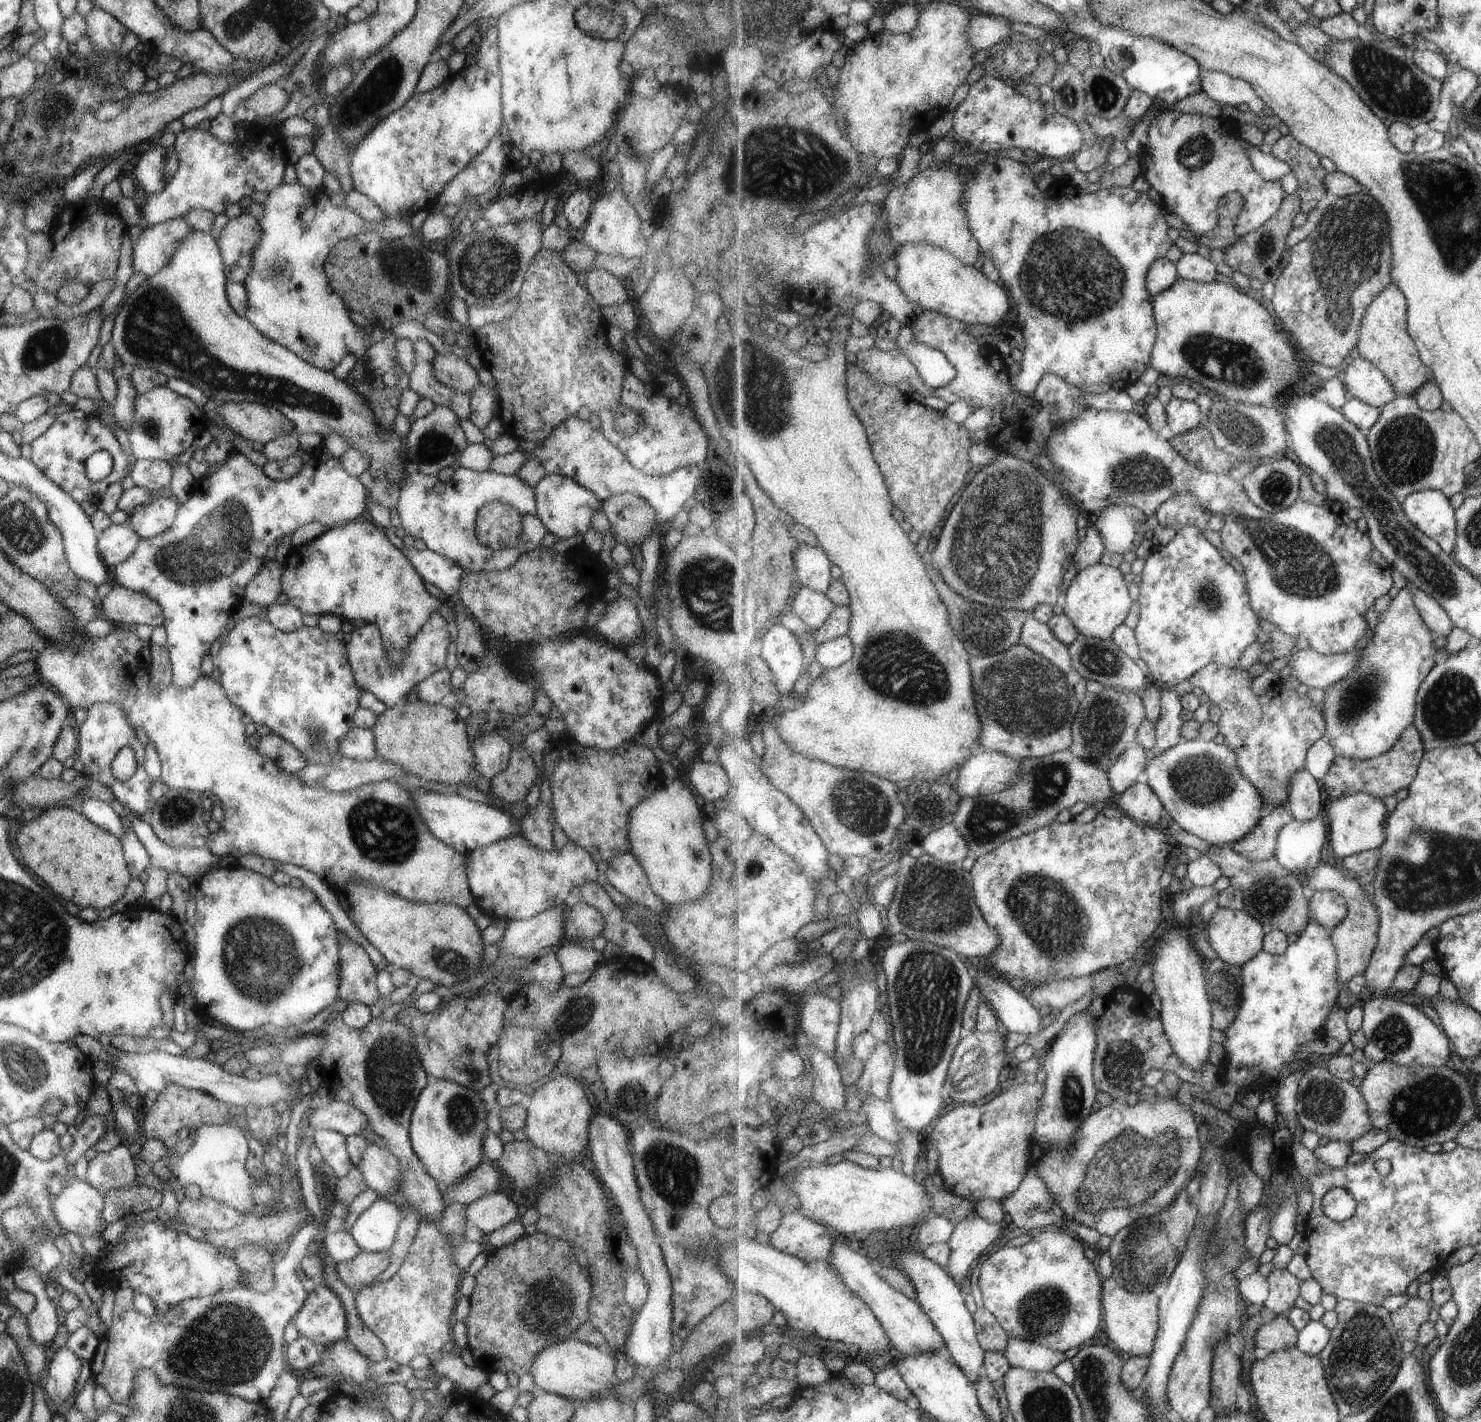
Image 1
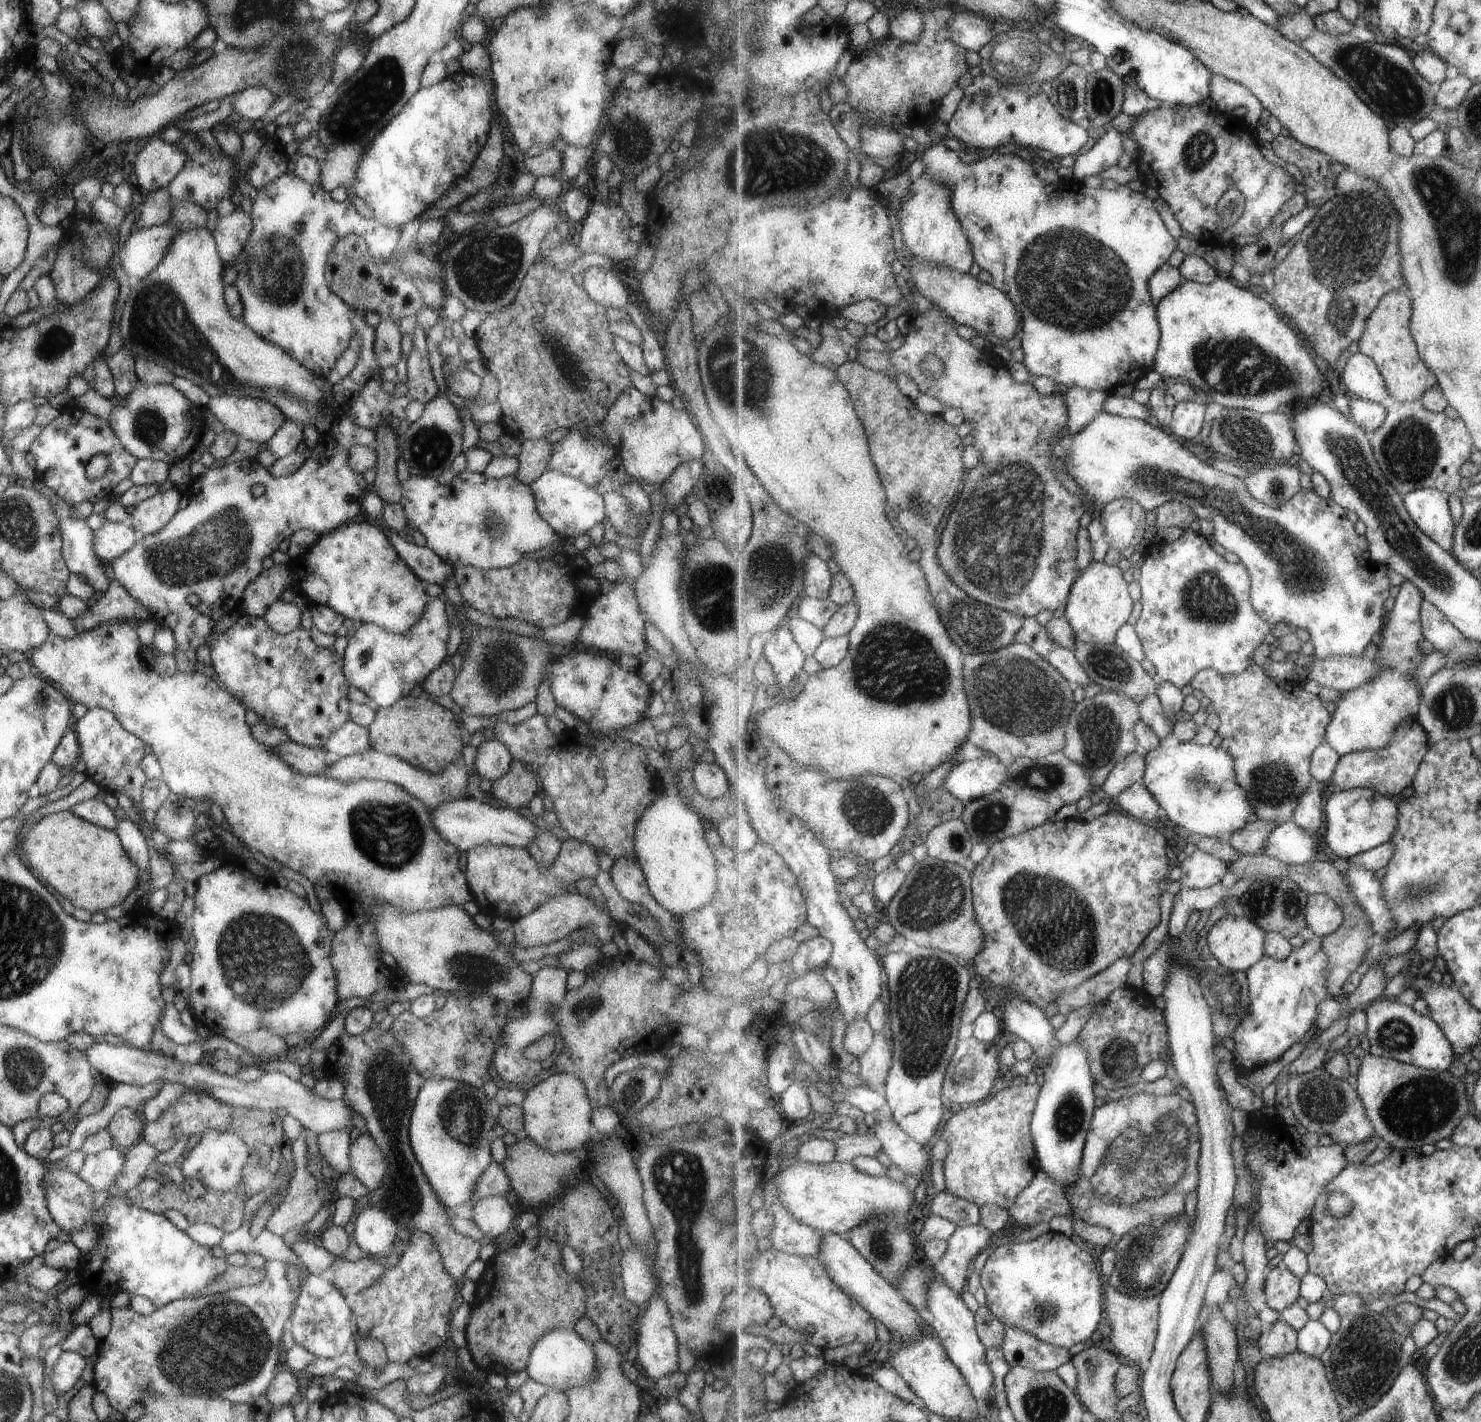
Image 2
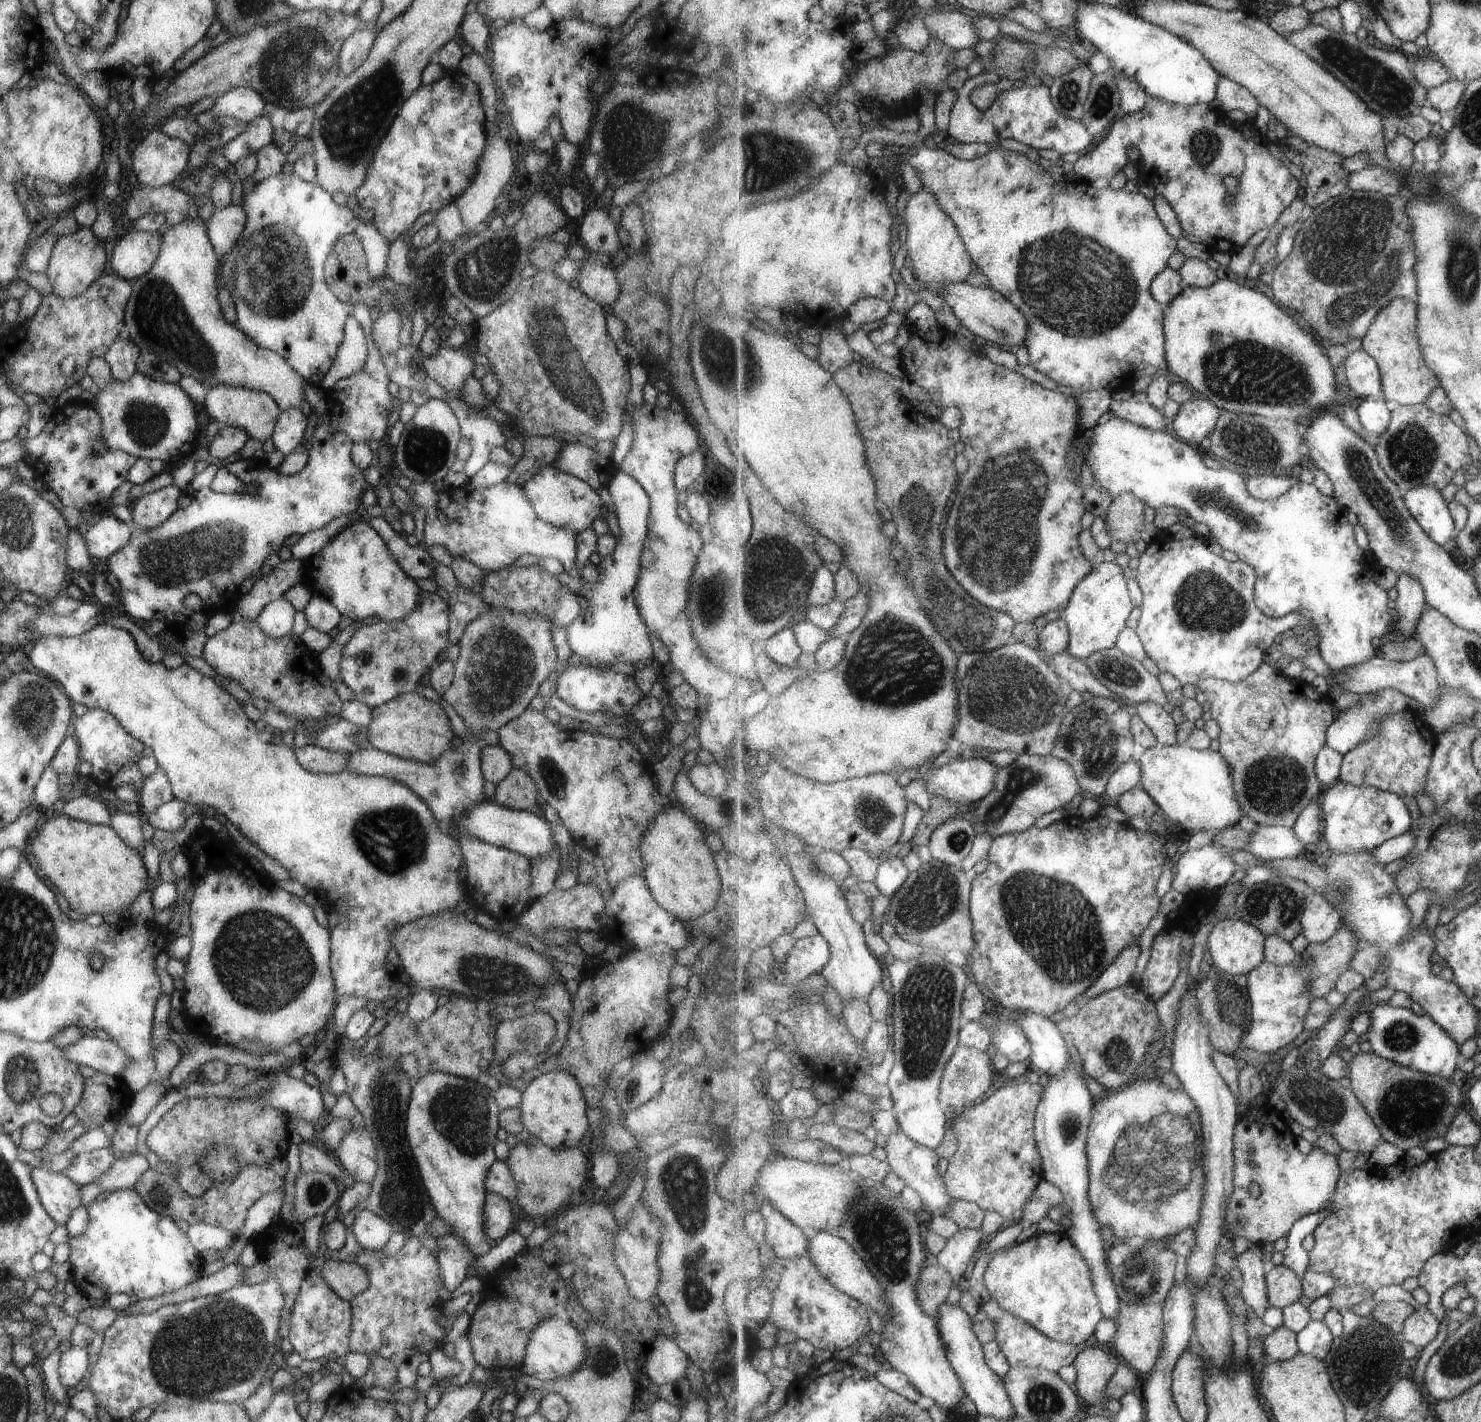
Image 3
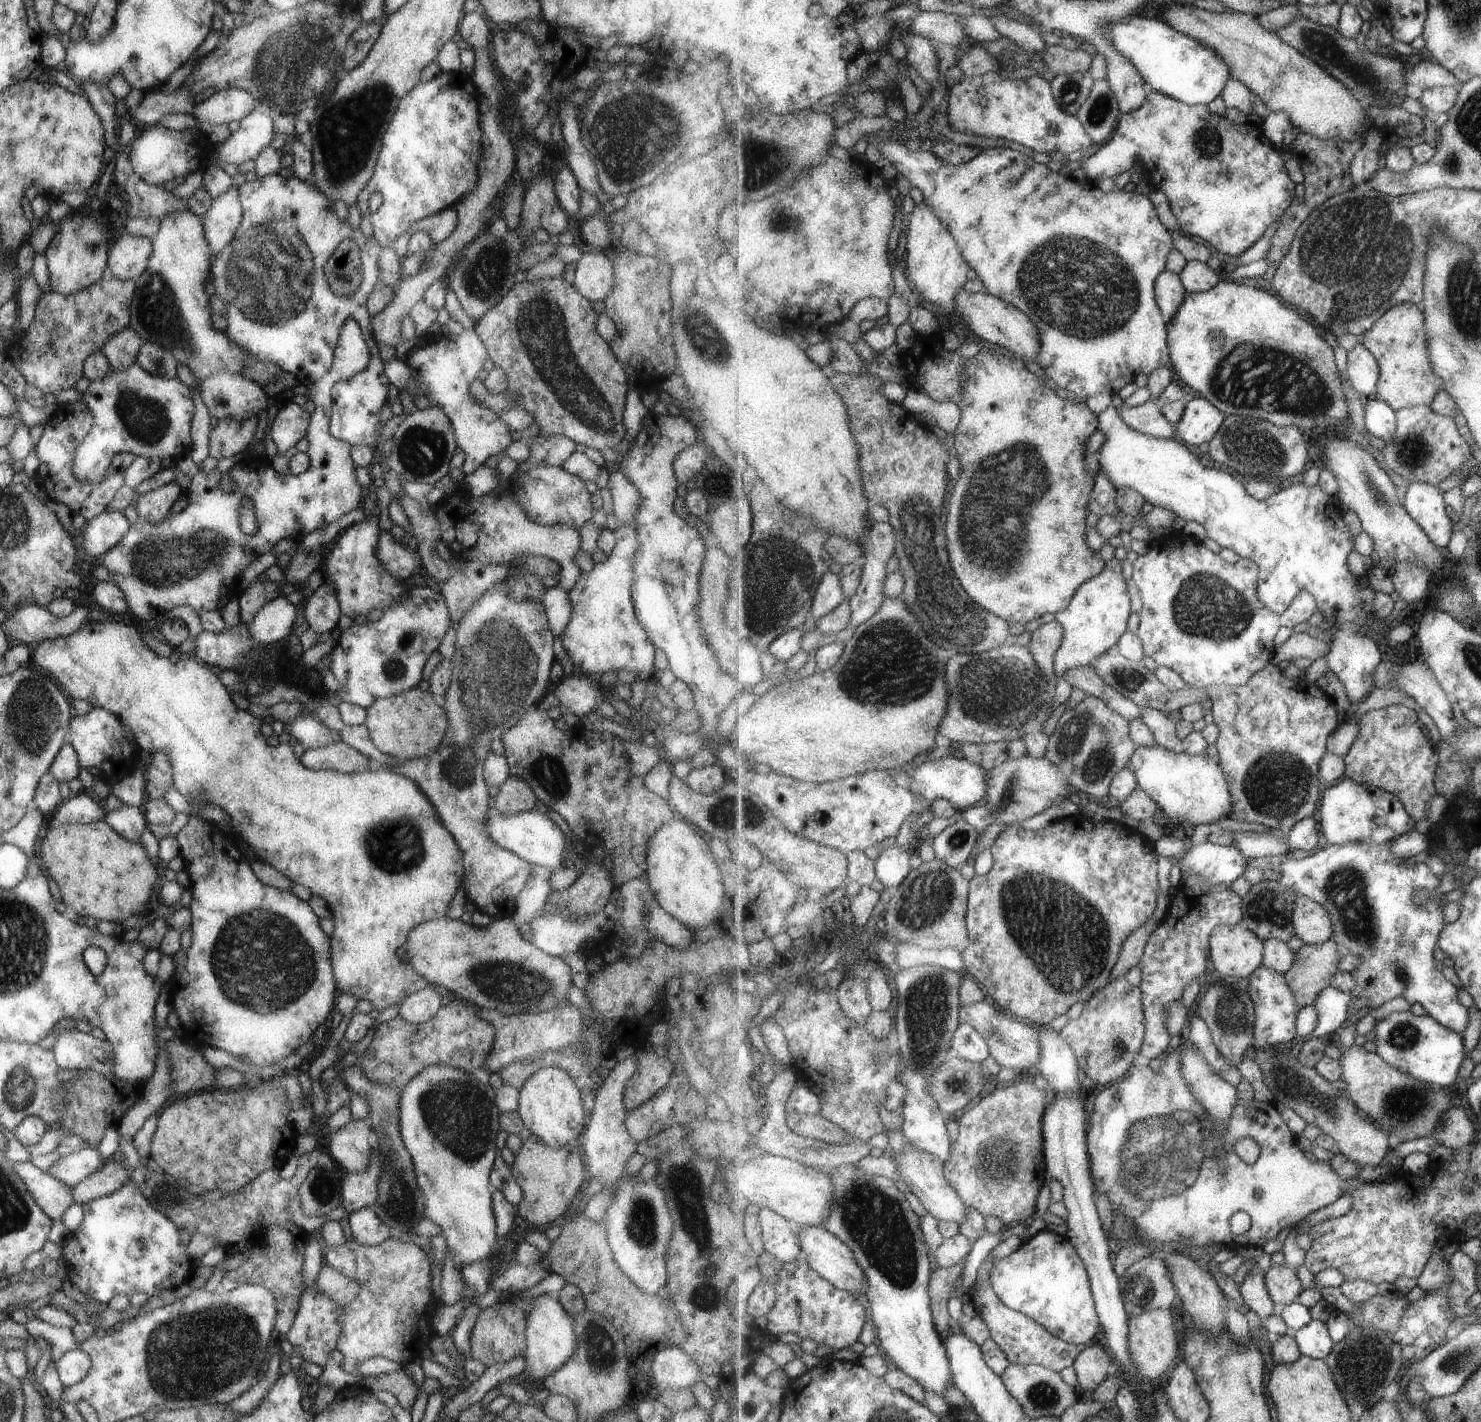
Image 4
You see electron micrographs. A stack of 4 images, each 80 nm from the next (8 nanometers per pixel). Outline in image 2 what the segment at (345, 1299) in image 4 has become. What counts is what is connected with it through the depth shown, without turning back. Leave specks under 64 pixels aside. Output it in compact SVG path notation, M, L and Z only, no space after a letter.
M367 1257L355 1261L336 1258L330 1268L333 1272L332 1285L349 1300L356 1292L376 1281L385 1264Z

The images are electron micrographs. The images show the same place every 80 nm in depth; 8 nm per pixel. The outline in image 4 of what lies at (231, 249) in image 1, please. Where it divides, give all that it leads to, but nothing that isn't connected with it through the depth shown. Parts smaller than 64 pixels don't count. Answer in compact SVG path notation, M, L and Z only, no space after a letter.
M231 184L228 190L211 201L207 211L200 216L208 251L214 257L231 242L242 212L237 198L237 188Z

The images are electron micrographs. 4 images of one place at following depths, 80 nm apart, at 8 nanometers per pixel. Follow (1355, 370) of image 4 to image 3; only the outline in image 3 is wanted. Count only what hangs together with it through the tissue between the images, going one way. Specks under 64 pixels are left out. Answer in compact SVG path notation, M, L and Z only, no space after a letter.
M1363 348L1350 352L1344 362L1347 385L1358 400L1375 399L1383 401L1382 372L1378 360Z

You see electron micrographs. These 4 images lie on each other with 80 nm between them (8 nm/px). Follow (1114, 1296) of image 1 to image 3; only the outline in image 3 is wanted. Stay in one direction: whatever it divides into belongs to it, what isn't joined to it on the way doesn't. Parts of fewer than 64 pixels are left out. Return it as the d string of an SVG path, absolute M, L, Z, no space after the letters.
M1121 1300L1118 1317L1115 1322L1117 1331L1112 1345L1126 1360L1127 1364L1144 1379L1155 1368L1161 1356L1164 1337L1164 1304L1131 1303Z

